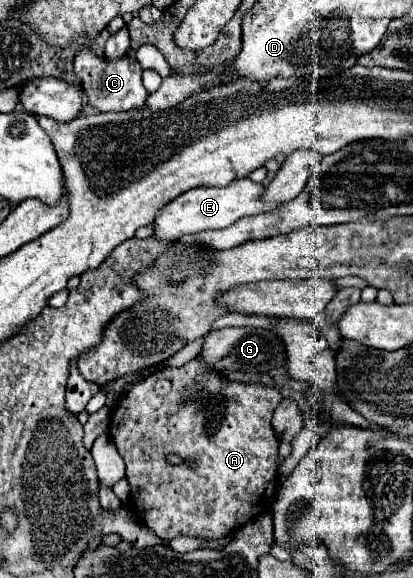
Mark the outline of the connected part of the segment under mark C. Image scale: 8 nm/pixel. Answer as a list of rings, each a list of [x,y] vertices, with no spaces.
[[[82,47],[80,55],[74,61],[74,71],[88,95],[88,101],[102,113],[140,109],[146,103],[148,91],[142,85],[142,67],[138,61],[130,57],[122,57],[118,61],[106,61],[104,57],[96,57],[88,47]]]

